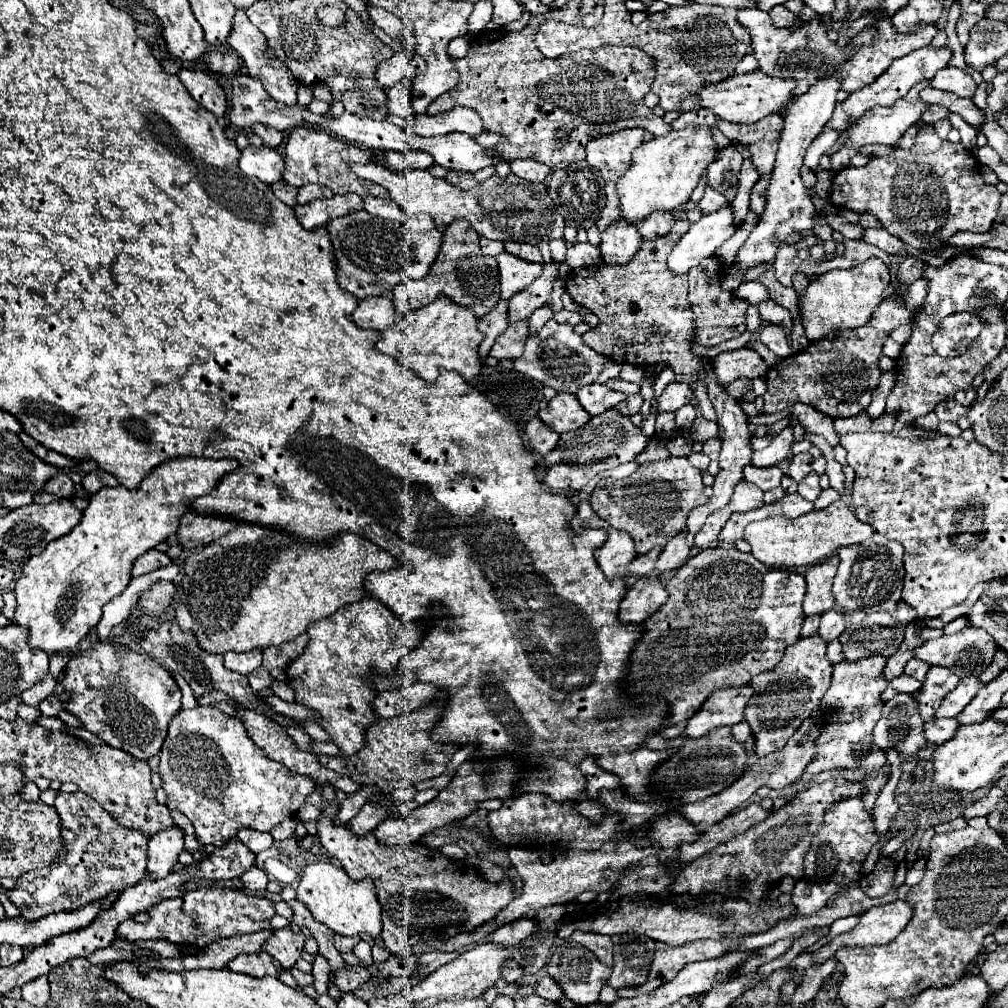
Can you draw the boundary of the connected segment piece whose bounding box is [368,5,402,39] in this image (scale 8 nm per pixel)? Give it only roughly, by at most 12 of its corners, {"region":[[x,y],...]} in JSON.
{"region":[[370,9],[374,25],[390,39],[402,35],[402,23],[384,9]]}

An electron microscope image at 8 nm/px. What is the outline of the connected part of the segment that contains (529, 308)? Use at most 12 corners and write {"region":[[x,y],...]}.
{"region":[[552,259],[542,275],[508,303],[508,323],[528,319],[546,305],[558,263]]}

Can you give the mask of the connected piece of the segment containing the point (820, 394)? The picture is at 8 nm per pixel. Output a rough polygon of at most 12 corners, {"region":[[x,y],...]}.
{"region":[[884,299],[770,367],[764,413],[808,403],[832,419],[870,405],[884,339],[912,321]]}

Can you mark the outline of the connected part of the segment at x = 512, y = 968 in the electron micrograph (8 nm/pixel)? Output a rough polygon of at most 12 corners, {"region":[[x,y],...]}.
{"region":[[514,963],[502,967],[500,977],[506,983],[518,983],[522,969]]}

